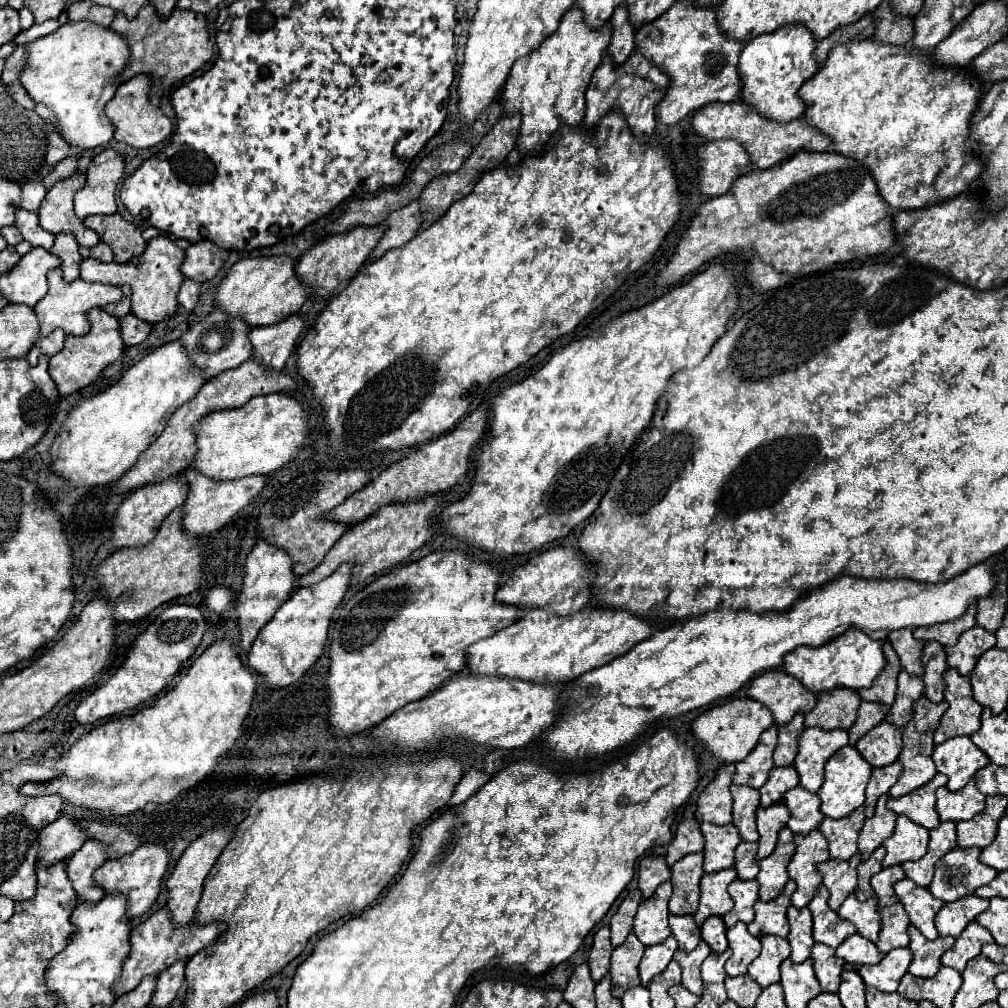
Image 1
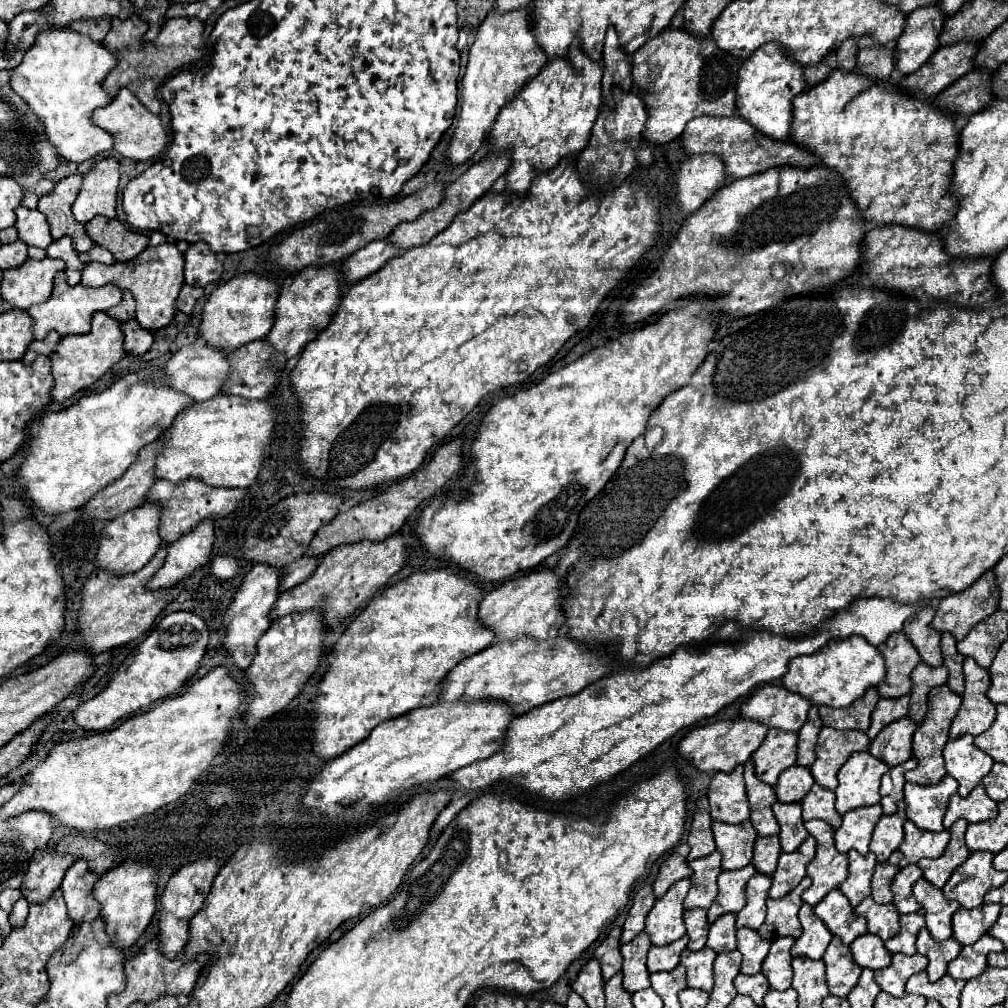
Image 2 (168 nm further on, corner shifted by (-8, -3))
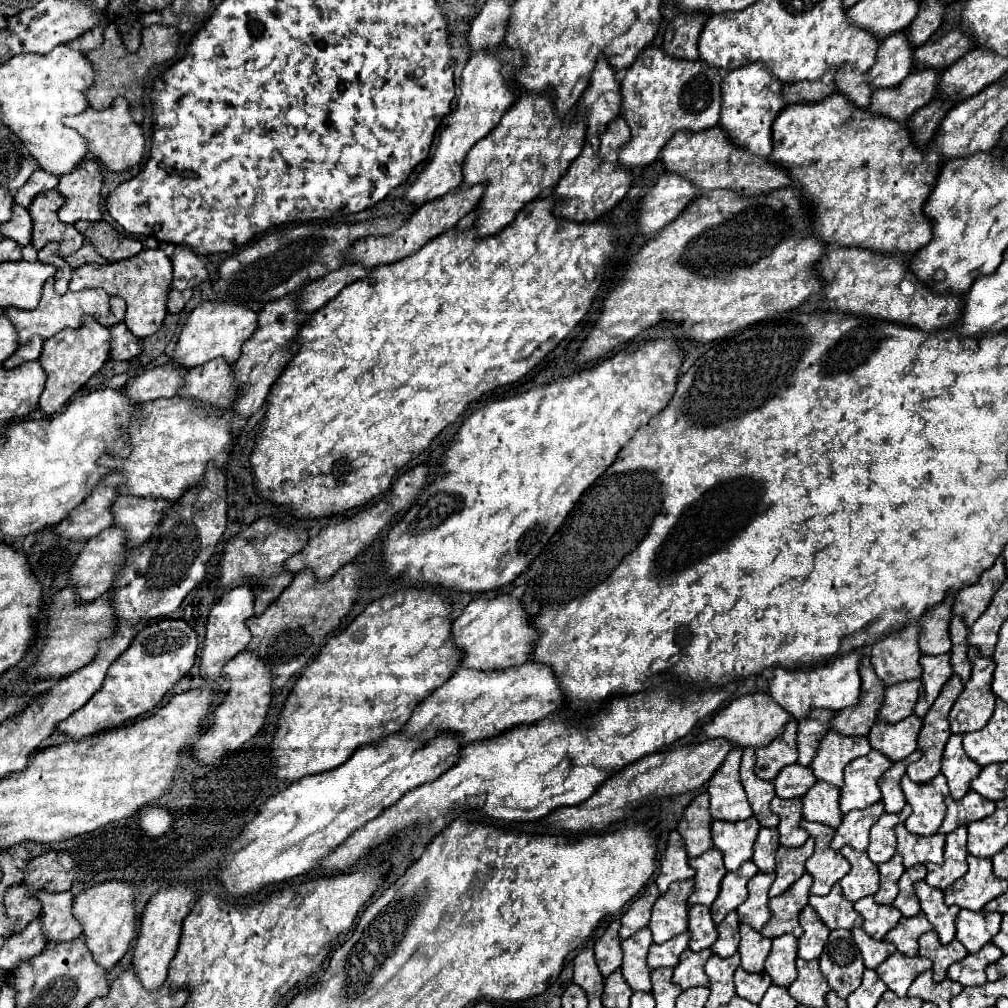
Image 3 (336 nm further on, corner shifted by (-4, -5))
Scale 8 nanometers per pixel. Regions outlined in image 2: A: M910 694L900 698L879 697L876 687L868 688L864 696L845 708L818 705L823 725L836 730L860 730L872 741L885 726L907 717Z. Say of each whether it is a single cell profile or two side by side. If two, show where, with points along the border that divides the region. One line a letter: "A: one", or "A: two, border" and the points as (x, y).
A: two, border (880, 697), (876, 701), (874, 710), (870, 715), (870, 723), (866, 732)

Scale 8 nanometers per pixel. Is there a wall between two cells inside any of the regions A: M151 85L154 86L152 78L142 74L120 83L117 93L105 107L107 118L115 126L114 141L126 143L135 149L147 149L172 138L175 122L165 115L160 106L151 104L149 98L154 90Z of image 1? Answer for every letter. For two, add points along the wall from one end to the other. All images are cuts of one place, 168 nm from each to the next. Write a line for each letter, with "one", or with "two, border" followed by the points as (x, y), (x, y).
A: one

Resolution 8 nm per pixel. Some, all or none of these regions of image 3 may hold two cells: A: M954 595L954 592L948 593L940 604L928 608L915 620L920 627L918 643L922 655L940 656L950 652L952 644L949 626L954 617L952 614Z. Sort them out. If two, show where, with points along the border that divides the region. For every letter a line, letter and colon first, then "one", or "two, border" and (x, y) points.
A: one

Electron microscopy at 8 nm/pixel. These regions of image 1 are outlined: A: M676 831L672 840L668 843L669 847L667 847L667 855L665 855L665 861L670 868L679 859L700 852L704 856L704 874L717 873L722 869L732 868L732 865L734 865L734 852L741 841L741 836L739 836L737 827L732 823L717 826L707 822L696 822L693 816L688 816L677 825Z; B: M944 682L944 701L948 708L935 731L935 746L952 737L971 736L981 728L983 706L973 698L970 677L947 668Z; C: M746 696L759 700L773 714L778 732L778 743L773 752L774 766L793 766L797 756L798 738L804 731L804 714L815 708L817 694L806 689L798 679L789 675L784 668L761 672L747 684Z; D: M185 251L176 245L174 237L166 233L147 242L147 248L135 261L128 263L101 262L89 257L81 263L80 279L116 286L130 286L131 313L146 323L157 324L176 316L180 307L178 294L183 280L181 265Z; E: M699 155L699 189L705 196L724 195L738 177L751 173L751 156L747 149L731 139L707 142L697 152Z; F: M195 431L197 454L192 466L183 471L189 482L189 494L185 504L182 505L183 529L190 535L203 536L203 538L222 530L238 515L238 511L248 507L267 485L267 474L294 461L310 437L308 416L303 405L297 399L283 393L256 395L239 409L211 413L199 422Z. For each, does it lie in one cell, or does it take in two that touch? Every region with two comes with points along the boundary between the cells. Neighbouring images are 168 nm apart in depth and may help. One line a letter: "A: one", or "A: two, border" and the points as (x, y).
A: two, border (700, 822), (699, 829), (704, 841), (702, 852)
B: one
C: two, border (803, 714), (797, 712), (789, 720), (777, 726)
D: one
E: one
F: two, border (191, 466), (202, 474), (218, 479), (241, 478), (261, 473), (266, 474)

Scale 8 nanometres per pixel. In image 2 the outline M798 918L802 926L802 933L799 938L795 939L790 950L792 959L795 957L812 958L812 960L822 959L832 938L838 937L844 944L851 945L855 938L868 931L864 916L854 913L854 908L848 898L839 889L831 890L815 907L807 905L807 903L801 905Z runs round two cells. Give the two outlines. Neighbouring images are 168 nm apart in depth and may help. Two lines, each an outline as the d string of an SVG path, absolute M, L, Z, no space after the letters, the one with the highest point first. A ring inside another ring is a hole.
M839 889L831 890L817 906L813 907L813 910L816 916L818 916L829 931L831 931L831 934L834 934L834 937L840 938L844 944L851 945L855 938L868 931L864 916L854 913L854 908L851 906L851 903L849 903L848 898L846 898Z
M804 903L799 909L798 918L802 926L802 933L795 939L790 950L792 959L795 957L822 959L824 952L831 943L834 934L816 916L813 907Z

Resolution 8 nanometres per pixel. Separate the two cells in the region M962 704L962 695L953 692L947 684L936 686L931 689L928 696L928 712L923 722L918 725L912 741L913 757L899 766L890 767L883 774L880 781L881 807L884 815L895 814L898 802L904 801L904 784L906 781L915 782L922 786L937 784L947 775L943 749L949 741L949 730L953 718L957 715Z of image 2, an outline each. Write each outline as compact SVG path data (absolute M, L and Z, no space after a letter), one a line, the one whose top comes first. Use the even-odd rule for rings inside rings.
M947 684L939 685L931 689L928 696L928 712L923 722L918 725L912 741L913 757L918 761L917 767L908 770L908 772L904 774L906 781L927 786L937 784L947 775L943 749L945 749L947 741L949 741L950 726L961 704L962 695L953 692L953 690L949 689Z
M917 759L910 760L899 766L890 767L888 772L883 774L880 781L881 807L884 815L895 814L898 809L898 802L904 801L905 773L917 767Z

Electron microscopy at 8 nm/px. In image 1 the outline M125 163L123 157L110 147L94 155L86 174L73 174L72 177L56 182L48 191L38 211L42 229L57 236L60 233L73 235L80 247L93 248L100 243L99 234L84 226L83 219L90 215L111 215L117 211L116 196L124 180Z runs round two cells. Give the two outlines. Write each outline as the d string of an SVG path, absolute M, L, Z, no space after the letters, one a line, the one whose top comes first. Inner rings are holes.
M107 146L94 155L85 174L86 185L74 197L74 211L78 219L116 213L115 200L124 180L124 170L124 159L115 149Z
M84 174L56 182L48 191L38 211L42 229L57 236L60 233L73 235L80 247L93 248L100 243L99 234L84 226L74 211L74 197L86 185Z

